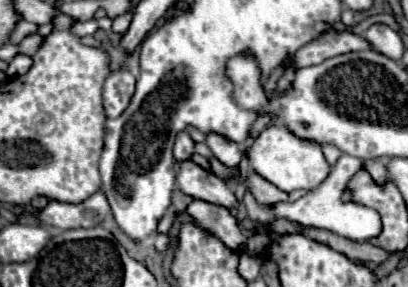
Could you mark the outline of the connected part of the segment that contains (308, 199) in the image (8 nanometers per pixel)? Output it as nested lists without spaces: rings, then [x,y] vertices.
[[[342,154],[338,158],[338,162],[334,164],[332,172],[328,174],[328,178],[316,190],[310,190],[308,194],[304,194],[294,204],[280,202],[274,208],[270,208],[270,212],[278,218],[288,218],[288,220],[294,220],[302,226],[314,226],[320,230],[328,230],[328,232],[334,232],[342,238],[354,240],[354,242],[370,242],[372,238],[378,238],[382,232],[380,214],[374,208],[366,208],[358,202],[344,202],[342,200],[342,192],[346,190],[348,180],[361,168],[362,160],[360,158],[350,156],[350,154]]]

